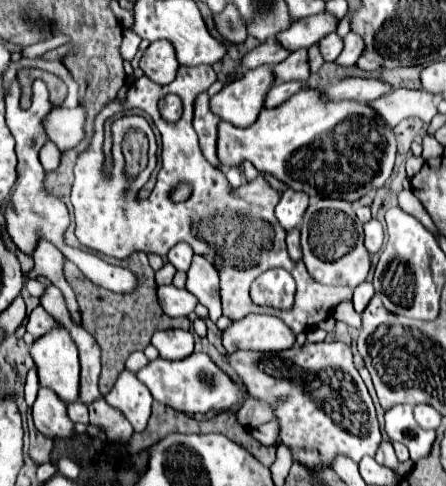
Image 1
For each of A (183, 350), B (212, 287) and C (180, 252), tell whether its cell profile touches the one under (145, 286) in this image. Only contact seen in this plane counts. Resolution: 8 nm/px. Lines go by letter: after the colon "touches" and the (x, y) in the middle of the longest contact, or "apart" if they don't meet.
A: touches (166, 329)
B: apart
C: apart

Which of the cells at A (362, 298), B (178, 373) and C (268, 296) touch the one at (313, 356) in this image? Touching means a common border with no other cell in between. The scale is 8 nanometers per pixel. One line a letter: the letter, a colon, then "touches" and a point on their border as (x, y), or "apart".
A: apart
B: touches (245, 389)
C: apart

